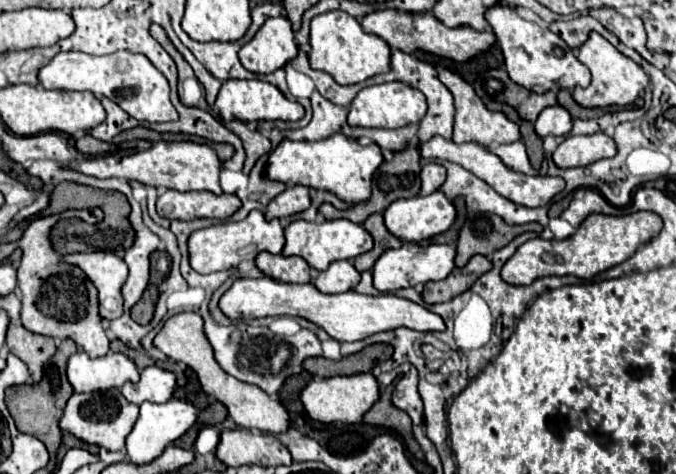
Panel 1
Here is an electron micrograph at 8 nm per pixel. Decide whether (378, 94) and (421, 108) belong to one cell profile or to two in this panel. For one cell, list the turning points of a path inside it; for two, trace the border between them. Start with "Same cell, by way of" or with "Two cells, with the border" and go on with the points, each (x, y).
Same cell, by way of (377, 96)

